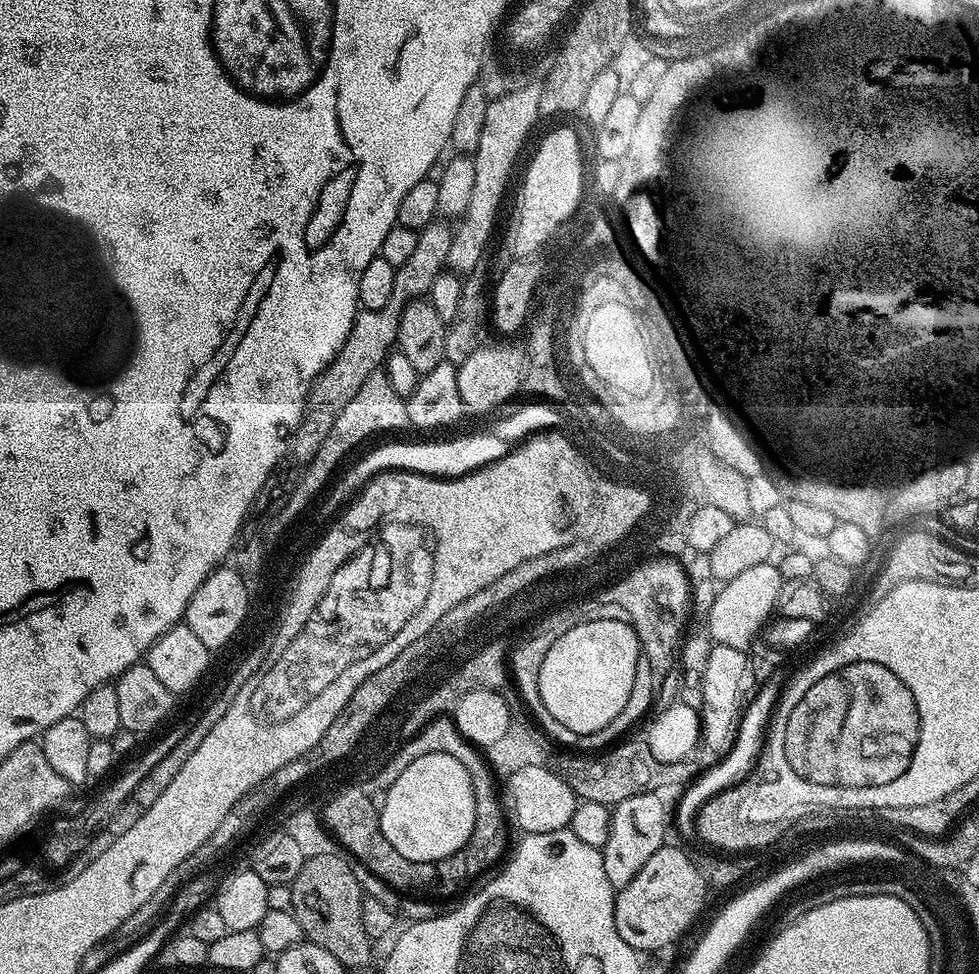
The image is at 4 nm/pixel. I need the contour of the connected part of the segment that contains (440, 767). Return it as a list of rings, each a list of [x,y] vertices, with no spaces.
[[[444,753],[415,759],[398,774],[398,780],[384,792],[379,805],[381,830],[387,842],[413,864],[425,866],[432,866],[466,846],[474,830],[475,813],[474,786],[466,766]]]

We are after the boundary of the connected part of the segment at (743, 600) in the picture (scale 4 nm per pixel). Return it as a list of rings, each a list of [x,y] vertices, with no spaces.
[[[772,562],[753,566],[751,570],[738,574],[738,578],[727,581],[708,608],[708,632],[713,636],[713,641],[722,646],[751,649],[752,639],[759,632],[761,635],[773,619],[781,583],[780,572]]]

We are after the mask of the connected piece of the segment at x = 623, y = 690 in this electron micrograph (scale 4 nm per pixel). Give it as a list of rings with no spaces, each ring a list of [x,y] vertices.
[[[594,620],[584,625],[571,625],[566,634],[548,649],[546,658],[538,673],[538,688],[546,710],[554,714],[554,718],[562,722],[567,729],[580,734],[590,734],[594,730],[602,730],[618,715],[618,710],[626,706],[630,698],[630,686],[634,686],[634,674],[638,662],[642,659],[640,639],[628,620]]]

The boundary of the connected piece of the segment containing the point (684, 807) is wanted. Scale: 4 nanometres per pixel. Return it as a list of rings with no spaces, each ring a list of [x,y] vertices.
[[[778,670],[770,675],[762,684],[757,687],[753,696],[745,705],[743,718],[740,720],[738,738],[730,750],[730,754],[721,757],[714,766],[710,767],[702,776],[697,776],[686,786],[688,787],[681,796],[678,806],[674,808],[674,826],[677,833],[691,835],[696,832],[696,818],[701,807],[718,795],[718,793],[739,784],[755,767],[760,756],[766,731],[770,723],[770,718],[775,712],[779,699],[783,693],[784,685],[787,683],[788,674]]]

